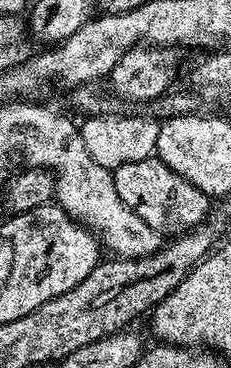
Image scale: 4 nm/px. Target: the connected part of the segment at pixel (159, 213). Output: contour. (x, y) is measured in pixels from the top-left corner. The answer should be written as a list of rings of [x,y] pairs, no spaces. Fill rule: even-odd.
[[[153,155],[146,159],[138,159],[138,163],[122,163],[122,167],[112,170],[114,191],[118,191],[118,199],[138,215],[138,219],[146,219],[150,227],[154,227],[161,235],[179,235],[201,225],[209,216],[210,199],[194,183],[182,179],[159,157]]]

